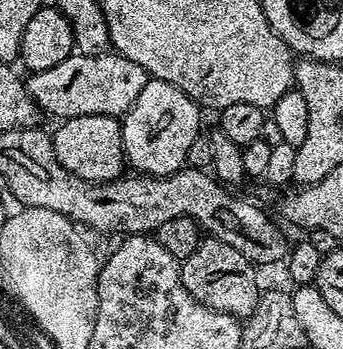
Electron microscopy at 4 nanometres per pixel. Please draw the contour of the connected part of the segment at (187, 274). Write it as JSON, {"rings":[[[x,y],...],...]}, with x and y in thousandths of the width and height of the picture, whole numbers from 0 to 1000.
{"rings":[[[615,682],[586,685],[580,705],[525,762],[531,819],[580,871],[601,874],[638,894],[656,894],[691,911],[720,911],[752,877],[764,845],[764,822],[746,805],[749,759],[732,756],[682,705],[659,705],[659,693]]]}

